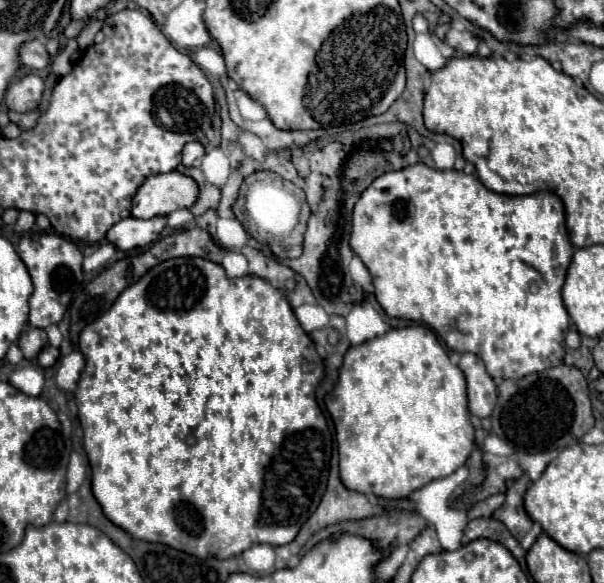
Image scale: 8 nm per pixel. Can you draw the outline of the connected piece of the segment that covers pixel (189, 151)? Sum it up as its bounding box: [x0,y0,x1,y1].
[183,141,205,167]

